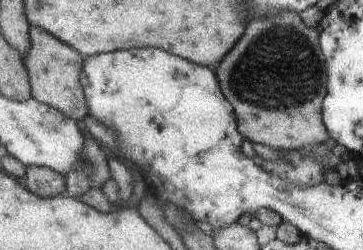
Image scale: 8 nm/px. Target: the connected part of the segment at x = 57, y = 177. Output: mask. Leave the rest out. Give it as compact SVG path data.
M28 166L28 174L24 179L26 187L44 198L59 196L69 192L67 178L59 171L49 167Z

